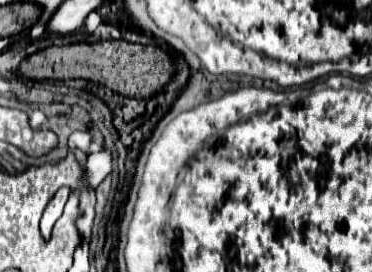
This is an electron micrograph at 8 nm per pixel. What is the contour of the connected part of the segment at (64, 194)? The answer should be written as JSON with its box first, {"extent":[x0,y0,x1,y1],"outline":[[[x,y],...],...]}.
{"extent":[41,187,71,239],"outline":[[[67,187],[59,189],[53,199],[49,201],[49,205],[45,207],[43,211],[43,217],[41,217],[41,235],[43,239],[49,239],[51,237],[51,229],[55,225],[55,221],[63,215],[63,207],[71,194],[71,190]]]}

